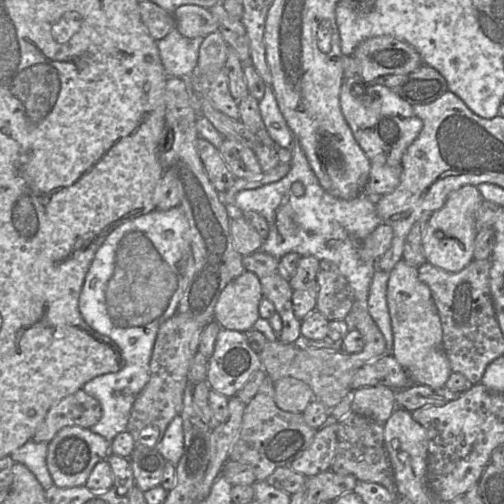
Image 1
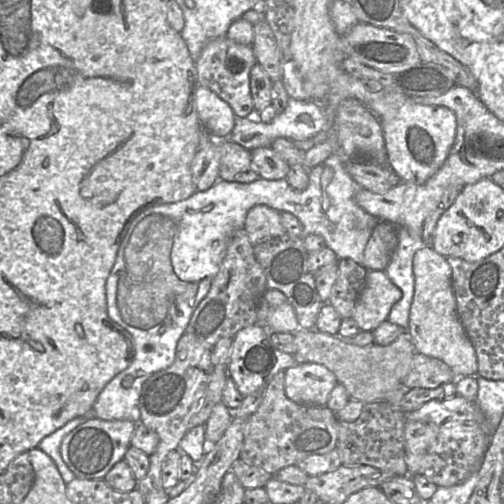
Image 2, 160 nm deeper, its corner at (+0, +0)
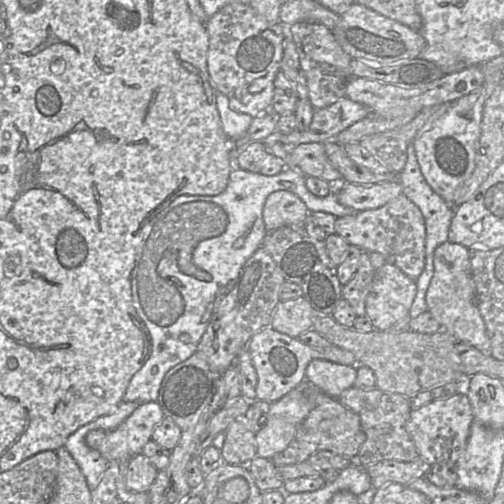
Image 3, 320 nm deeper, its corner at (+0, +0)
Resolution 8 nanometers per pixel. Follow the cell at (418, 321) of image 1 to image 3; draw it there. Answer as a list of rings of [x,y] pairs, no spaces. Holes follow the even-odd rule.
[[[450,242],[434,250],[433,276],[425,294],[427,312],[440,324],[440,332],[446,332],[460,342],[490,354],[490,339],[475,302],[469,255],[468,248]]]

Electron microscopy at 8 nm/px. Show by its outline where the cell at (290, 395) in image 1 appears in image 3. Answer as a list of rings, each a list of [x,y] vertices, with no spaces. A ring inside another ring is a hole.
[[[312,360],[305,370],[305,381],[329,397],[337,399],[340,394],[353,386],[358,366],[346,366],[327,360]]]

